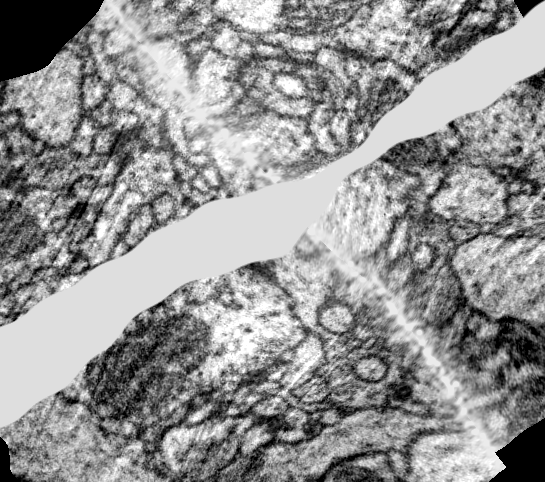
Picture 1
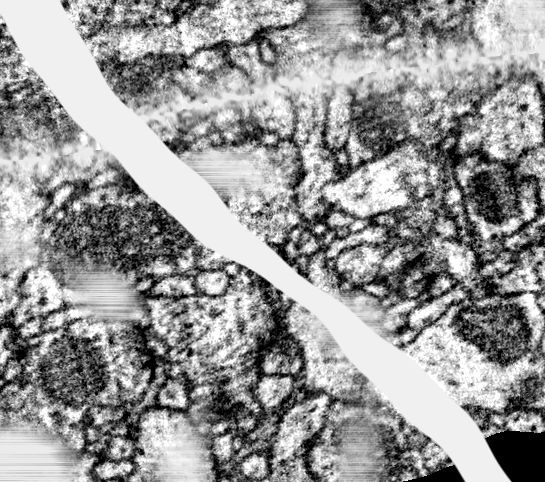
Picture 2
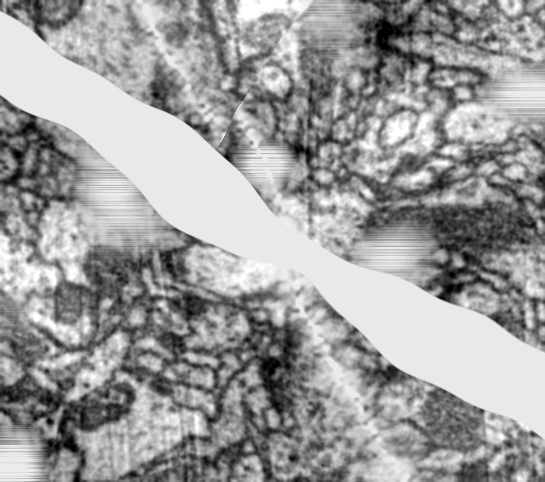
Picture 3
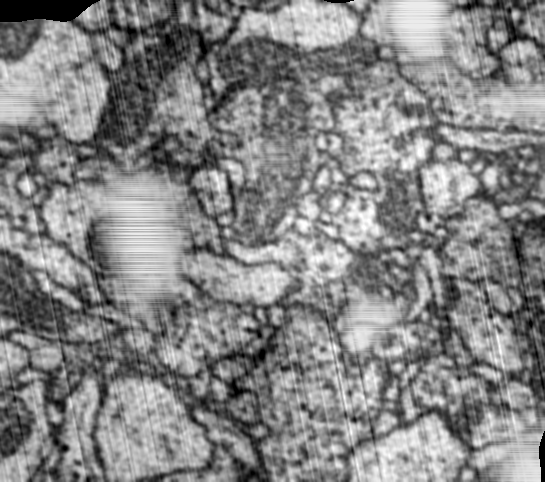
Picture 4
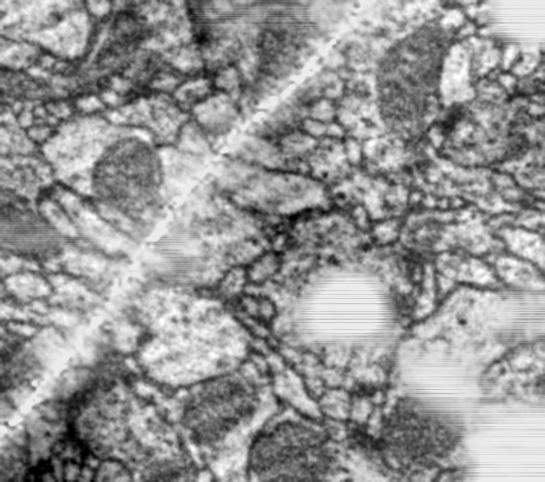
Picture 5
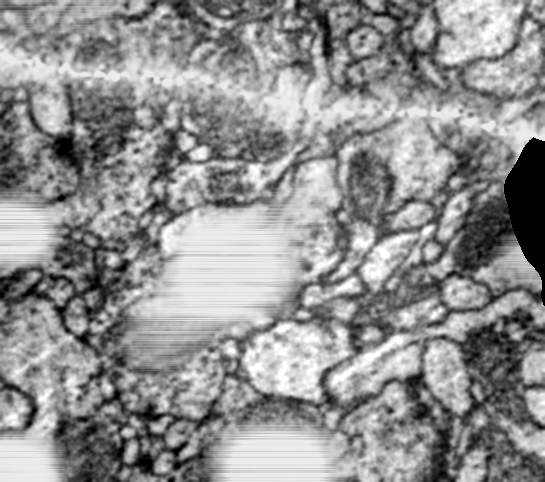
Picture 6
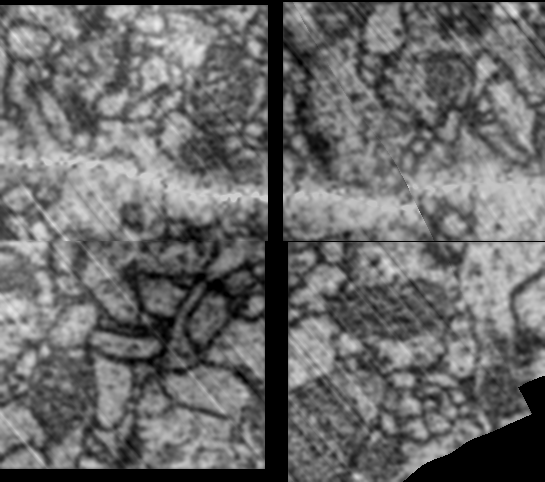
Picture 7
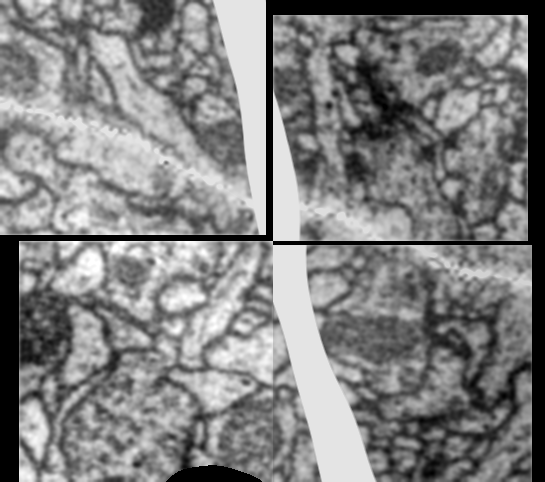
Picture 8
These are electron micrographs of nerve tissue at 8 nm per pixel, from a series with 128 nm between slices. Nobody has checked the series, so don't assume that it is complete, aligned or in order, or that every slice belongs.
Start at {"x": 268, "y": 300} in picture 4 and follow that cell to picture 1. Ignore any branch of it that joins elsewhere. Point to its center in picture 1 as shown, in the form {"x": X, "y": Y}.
{"x": 360, "y": 205}

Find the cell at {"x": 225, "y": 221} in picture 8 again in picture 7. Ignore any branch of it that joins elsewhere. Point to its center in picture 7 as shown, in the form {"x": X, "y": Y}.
{"x": 232, "y": 228}

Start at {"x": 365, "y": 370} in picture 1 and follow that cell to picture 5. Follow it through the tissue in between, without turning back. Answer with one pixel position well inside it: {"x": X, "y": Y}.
{"x": 151, "y": 25}

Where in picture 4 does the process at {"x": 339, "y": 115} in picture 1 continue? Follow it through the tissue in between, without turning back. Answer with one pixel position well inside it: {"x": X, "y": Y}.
{"x": 139, "y": 342}

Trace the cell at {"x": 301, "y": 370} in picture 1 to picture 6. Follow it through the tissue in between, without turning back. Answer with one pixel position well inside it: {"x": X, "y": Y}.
{"x": 185, "y": 142}

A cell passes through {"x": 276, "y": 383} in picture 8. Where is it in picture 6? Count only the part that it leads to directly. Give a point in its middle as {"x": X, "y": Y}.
{"x": 231, "y": 352}

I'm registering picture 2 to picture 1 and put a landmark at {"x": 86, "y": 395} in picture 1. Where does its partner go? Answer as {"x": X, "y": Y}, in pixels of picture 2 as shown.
{"x": 43, "y": 262}

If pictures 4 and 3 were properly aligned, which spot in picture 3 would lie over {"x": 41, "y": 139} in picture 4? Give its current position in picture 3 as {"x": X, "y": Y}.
{"x": 45, "y": 154}

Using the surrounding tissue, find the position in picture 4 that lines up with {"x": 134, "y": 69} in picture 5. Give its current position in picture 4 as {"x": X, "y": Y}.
{"x": 141, "y": 141}

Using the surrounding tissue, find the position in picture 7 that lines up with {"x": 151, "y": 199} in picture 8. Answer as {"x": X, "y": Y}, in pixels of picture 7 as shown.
{"x": 151, "y": 238}

